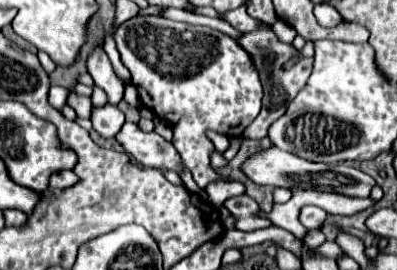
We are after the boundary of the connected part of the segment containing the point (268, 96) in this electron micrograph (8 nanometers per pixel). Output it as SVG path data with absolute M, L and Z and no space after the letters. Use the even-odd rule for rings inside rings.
M261 27L257 31L251 33L243 33L237 43L251 55L251 61L255 65L255 69L259 69L261 75L261 83L263 83L263 109L259 113L259 117L245 129L243 137L245 139L263 139L267 137L267 129L271 127L271 123L275 123L289 107L289 103L293 101L293 97L303 89L303 85L307 83L311 69L313 69L313 61L311 59L303 59L301 63L293 65L293 67L285 67L285 63L297 53L293 45L281 43L275 33L269 27Z

